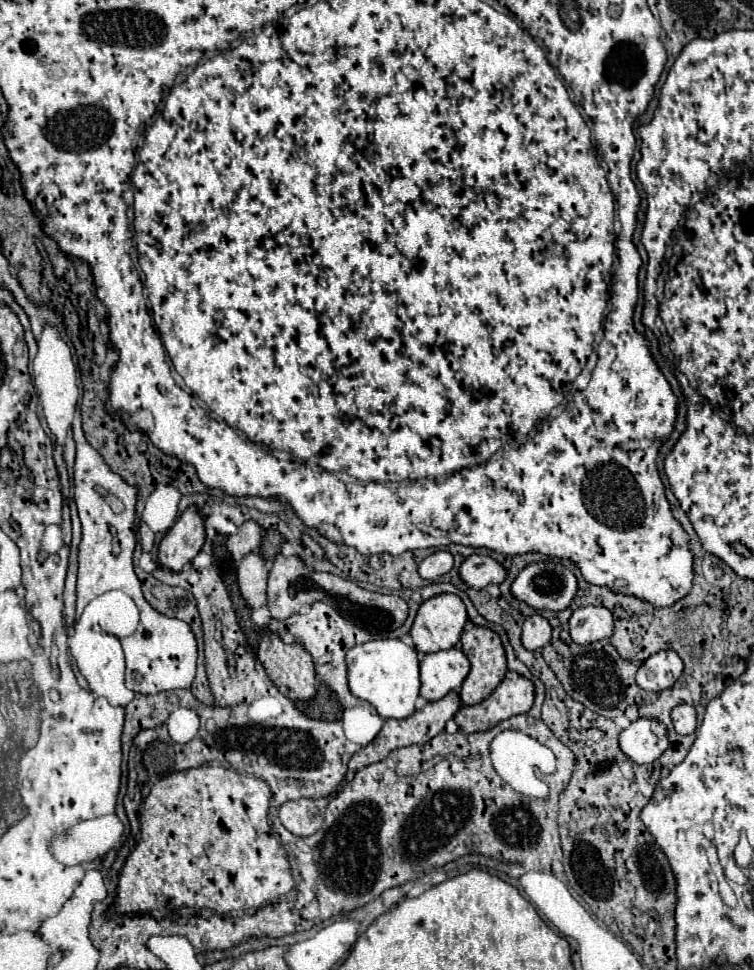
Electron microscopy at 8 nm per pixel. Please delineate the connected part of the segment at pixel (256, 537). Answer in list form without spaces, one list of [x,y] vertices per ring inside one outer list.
[[[245,521],[235,535],[227,539],[227,549],[231,551],[235,563],[239,563],[247,553],[257,549],[263,539],[263,529],[255,521]]]

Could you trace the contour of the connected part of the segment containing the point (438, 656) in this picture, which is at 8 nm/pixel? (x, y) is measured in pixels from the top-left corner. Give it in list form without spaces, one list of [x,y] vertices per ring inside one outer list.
[[[457,647],[427,653],[421,661],[421,695],[427,701],[437,701],[449,691],[457,691],[469,669],[467,655]]]

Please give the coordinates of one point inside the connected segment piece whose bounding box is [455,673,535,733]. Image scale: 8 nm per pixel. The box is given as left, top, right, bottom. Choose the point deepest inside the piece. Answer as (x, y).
(515, 694)

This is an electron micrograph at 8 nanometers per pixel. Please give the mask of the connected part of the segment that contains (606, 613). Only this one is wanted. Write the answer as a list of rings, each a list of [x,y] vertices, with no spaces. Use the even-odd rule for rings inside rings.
[[[587,605],[573,611],[569,619],[571,639],[579,645],[589,645],[613,635],[613,613],[603,605]]]

